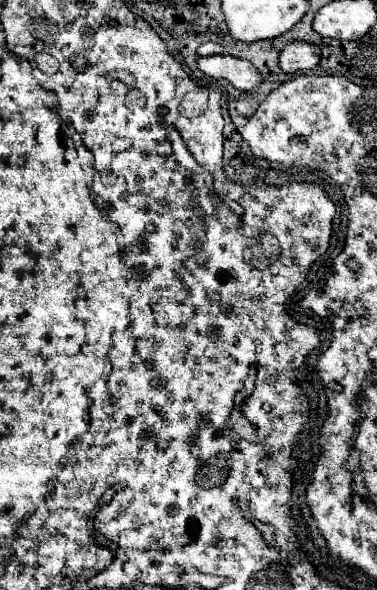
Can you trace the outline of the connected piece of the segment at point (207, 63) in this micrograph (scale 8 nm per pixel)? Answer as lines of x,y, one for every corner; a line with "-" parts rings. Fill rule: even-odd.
213,54
213,56
199,56
197,68
211,76
211,78
223,78
231,82
237,90
251,92
261,84
261,74
249,60
241,60
229,54

